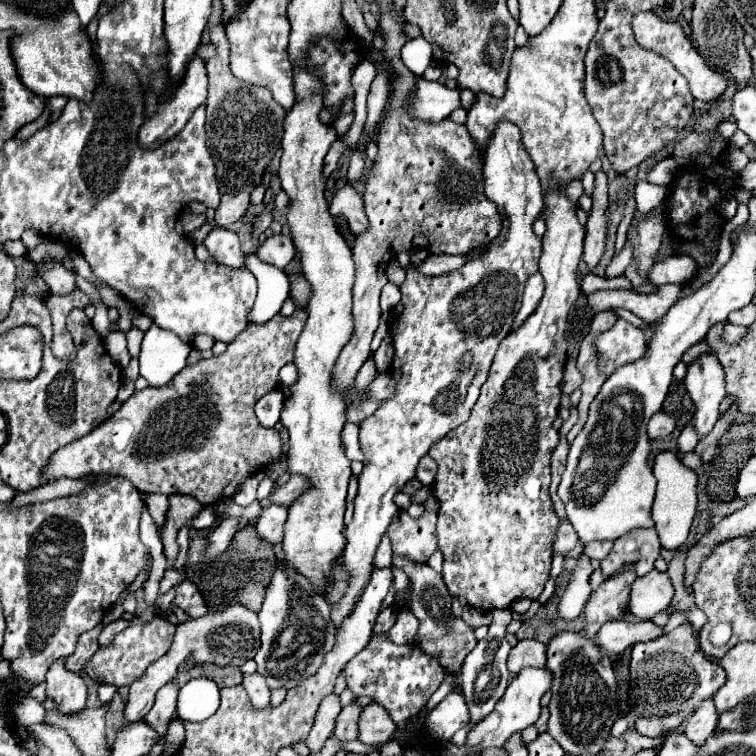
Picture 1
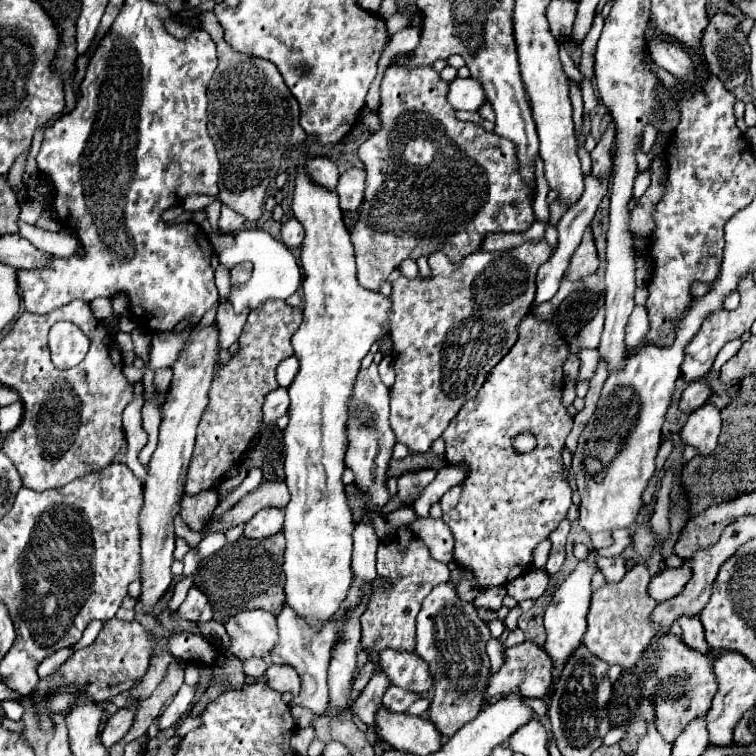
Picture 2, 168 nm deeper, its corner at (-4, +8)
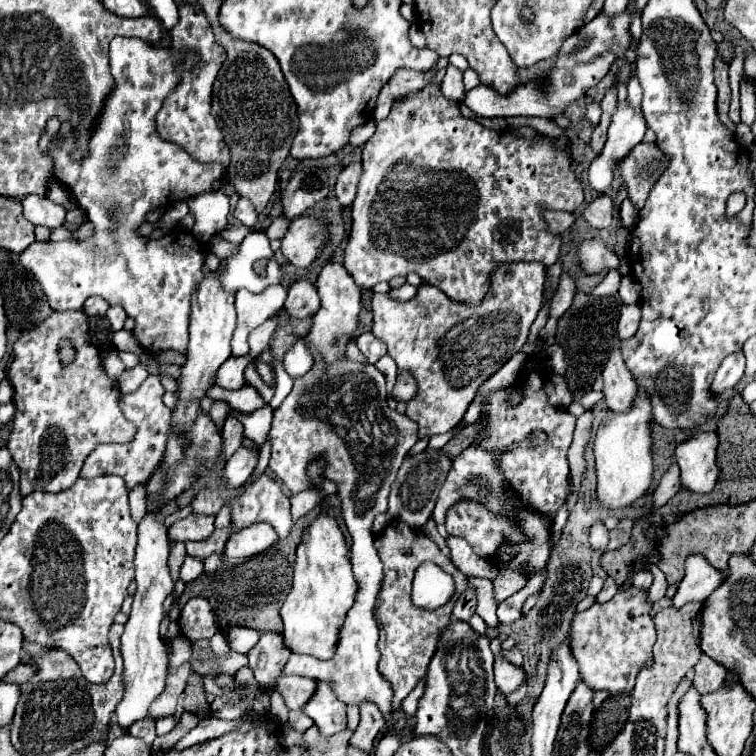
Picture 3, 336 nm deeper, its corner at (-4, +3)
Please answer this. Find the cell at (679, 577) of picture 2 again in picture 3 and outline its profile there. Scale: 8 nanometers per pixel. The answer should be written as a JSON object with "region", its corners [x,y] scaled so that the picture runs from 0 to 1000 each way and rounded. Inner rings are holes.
{"region":[[[913,734],[907,739],[907,763],[902,766],[902,771],[897,774],[897,782],[889,792],[892,803],[902,803],[907,798],[926,798],[931,800],[931,795],[939,790],[939,784],[944,779],[950,779],[958,769],[958,758],[944,753],[931,737],[923,734]]]}

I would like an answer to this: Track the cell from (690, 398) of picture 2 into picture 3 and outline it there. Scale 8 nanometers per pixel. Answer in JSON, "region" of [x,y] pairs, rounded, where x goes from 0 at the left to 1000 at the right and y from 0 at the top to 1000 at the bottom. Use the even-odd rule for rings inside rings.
{"region":[[[984,467],[963,470],[963,472],[955,478],[952,488],[947,491],[942,517],[950,522],[950,520],[958,520],[960,515],[968,515],[968,512],[979,504],[979,499],[984,496],[984,488],[987,488]]]}

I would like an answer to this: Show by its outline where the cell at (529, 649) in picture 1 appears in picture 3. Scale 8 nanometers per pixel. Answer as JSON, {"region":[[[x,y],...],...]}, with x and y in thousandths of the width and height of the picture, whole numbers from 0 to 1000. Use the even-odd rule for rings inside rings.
{"region":[[[656,869],[653,874],[653,893],[656,893],[656,906],[664,919],[685,911],[696,901],[696,888],[688,882],[680,882],[672,872]]]}

